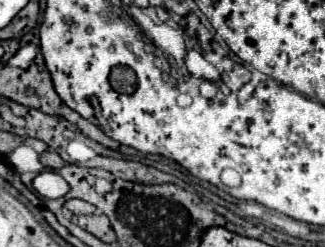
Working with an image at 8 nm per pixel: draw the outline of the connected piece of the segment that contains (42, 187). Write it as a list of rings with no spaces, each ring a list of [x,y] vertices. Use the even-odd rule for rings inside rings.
[[[42,171],[34,179],[34,189],[38,191],[40,197],[58,199],[70,191],[70,185],[56,171]]]

